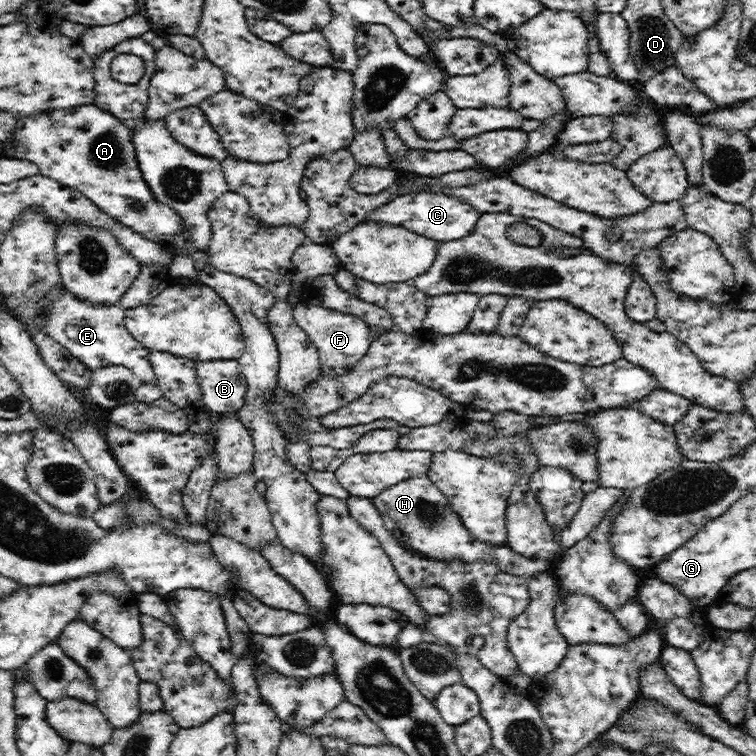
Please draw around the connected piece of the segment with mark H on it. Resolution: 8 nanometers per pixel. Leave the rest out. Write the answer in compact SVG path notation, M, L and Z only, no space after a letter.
M427 473L410 476L391 484L373 498L376 508L384 519L386 528L402 544L413 546L428 556L440 560L452 560L461 557L462 560L491 560L488 548L490 544L475 540L462 526L462 521L456 517L446 497L434 484Z

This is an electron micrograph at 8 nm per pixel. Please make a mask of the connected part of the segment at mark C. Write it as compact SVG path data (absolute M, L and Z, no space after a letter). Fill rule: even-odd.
M422 191L420 194L401 196L401 198L383 202L378 208L368 212L364 216L364 221L403 226L412 232L445 243L468 236L474 230L480 217L481 214L477 213L474 207L460 199Z

